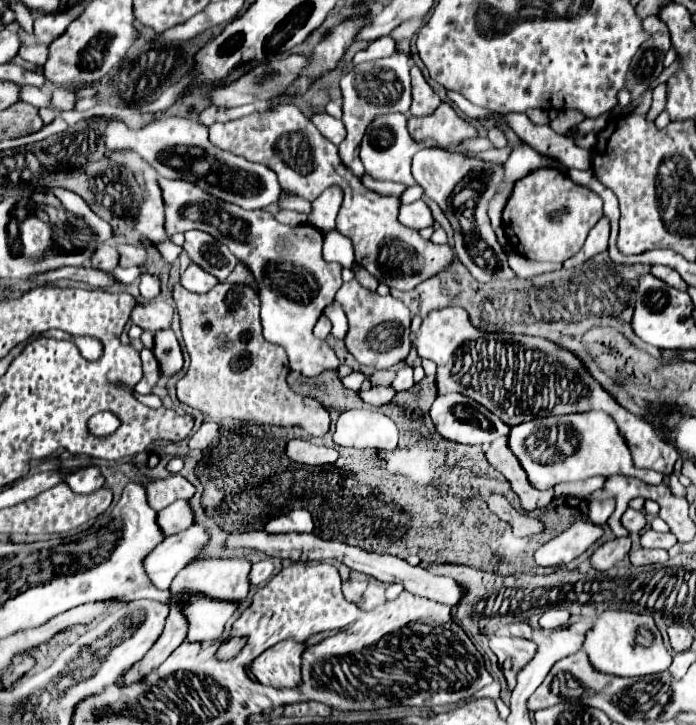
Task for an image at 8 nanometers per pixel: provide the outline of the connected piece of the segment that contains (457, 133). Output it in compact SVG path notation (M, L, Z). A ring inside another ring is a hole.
M442 102L430 116L410 116L408 130L414 140L434 138L440 146L458 146L460 140L476 136L474 126L458 118L448 102Z

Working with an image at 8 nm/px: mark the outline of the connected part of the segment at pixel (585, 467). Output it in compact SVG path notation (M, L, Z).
M582 412L582 414L536 418L526 424L514 426L510 430L508 444L512 452L518 456L520 464L524 466L530 484L538 490L548 490L562 480L586 480L590 476L612 476L612 474L638 478L651 485L662 482L662 474L634 466L626 440L622 438L614 418L610 418L610 414L606 412Z

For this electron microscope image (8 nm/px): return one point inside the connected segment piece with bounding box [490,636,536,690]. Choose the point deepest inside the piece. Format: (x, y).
(513, 654)

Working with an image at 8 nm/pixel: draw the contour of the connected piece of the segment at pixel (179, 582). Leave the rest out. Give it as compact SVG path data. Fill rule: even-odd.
M200 558L188 564L172 582L172 590L184 592L202 592L218 600L236 600L242 602L250 588L250 566L252 562L246 558Z

